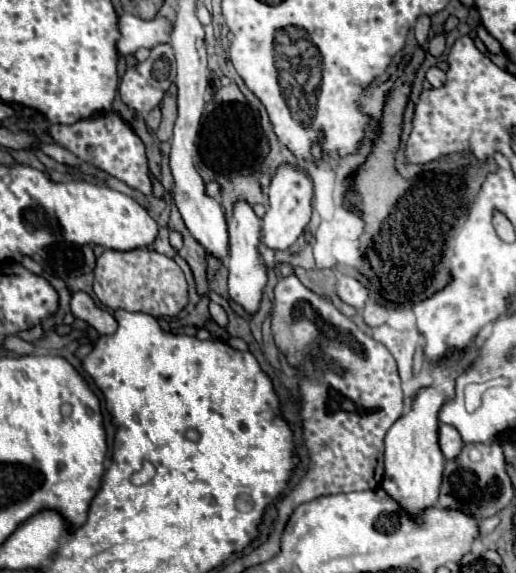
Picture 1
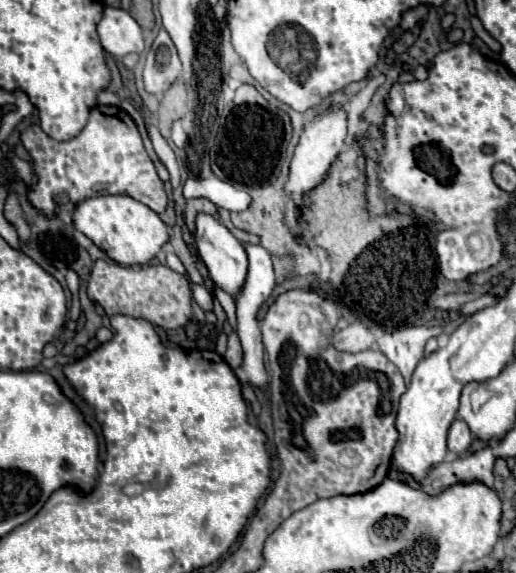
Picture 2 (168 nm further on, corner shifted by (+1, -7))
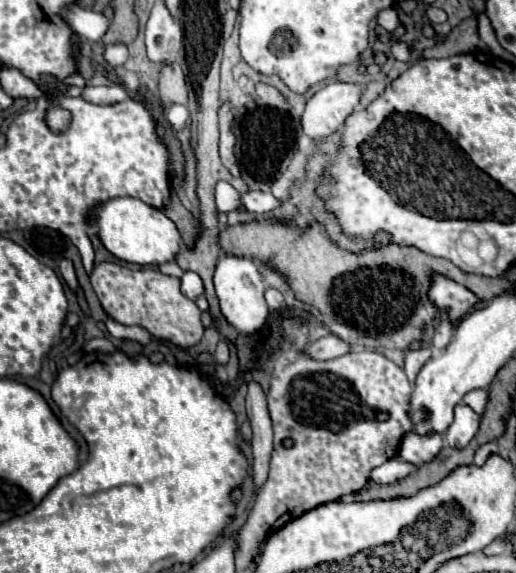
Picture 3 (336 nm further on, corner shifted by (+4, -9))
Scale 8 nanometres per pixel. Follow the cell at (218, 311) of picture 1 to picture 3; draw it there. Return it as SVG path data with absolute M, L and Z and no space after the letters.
M186 271L184 277L182 277L182 293L184 293L188 299L198 299L198 297L204 293L202 279L200 279L196 273Z

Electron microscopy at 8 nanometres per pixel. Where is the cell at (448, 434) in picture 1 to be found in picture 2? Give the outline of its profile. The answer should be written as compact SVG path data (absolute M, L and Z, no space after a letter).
M457 417L453 423L451 423L451 429L449 429L449 439L447 439L447 445L449 445L449 451L453 455L463 455L469 445L473 441L473 435L471 435L471 429L467 427L467 423Z

